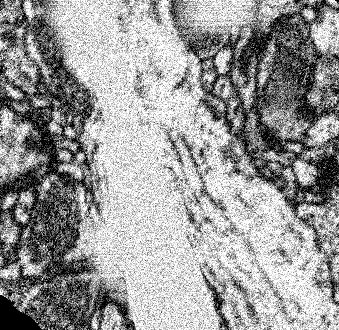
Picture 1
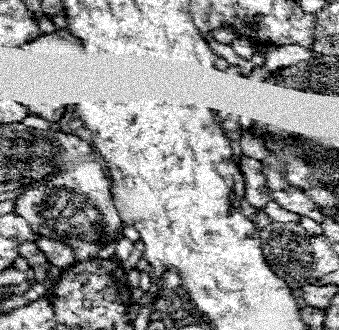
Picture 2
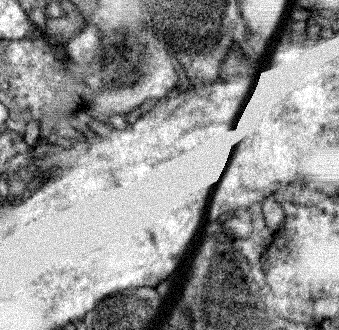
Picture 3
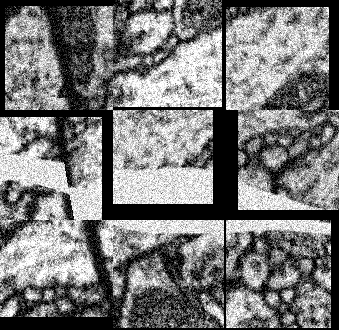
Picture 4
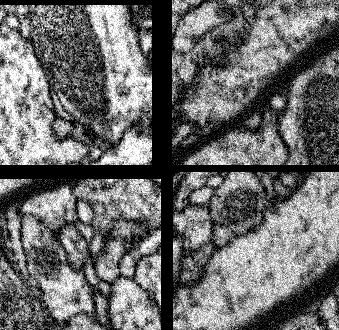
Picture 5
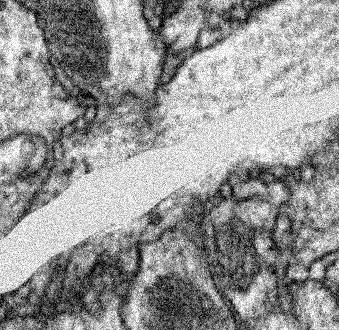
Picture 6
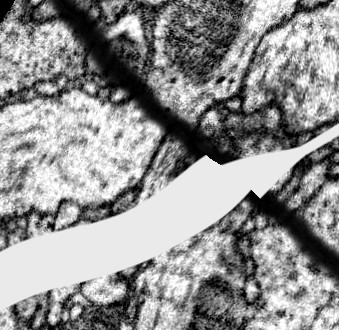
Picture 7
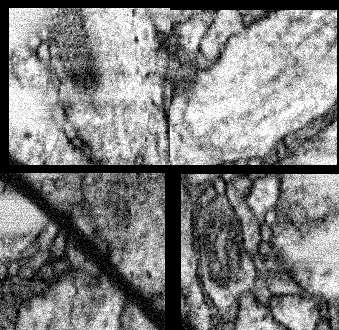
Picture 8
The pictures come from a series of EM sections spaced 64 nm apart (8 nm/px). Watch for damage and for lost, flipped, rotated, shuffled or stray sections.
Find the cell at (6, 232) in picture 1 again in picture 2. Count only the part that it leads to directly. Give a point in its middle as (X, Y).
(29, 252)

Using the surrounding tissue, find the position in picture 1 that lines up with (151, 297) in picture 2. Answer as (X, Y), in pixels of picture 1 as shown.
(53, 104)

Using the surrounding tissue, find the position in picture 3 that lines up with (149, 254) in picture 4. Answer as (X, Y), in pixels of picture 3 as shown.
(191, 91)

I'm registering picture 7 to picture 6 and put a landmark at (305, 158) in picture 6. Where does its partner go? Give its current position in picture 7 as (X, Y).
(61, 86)

